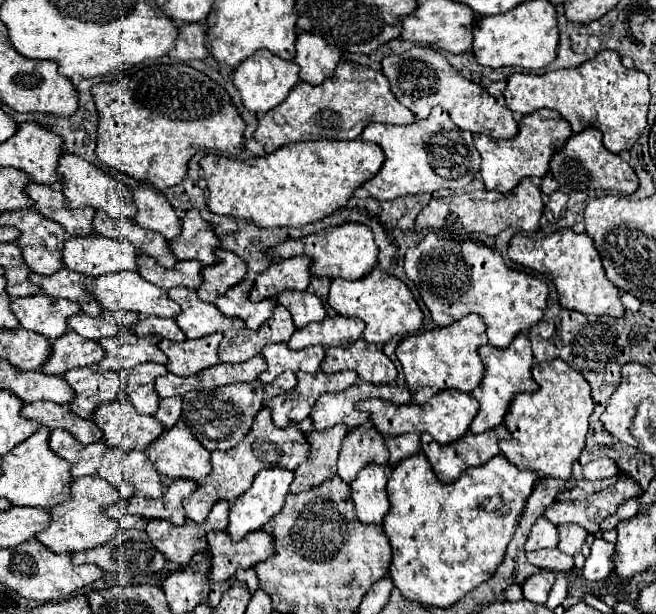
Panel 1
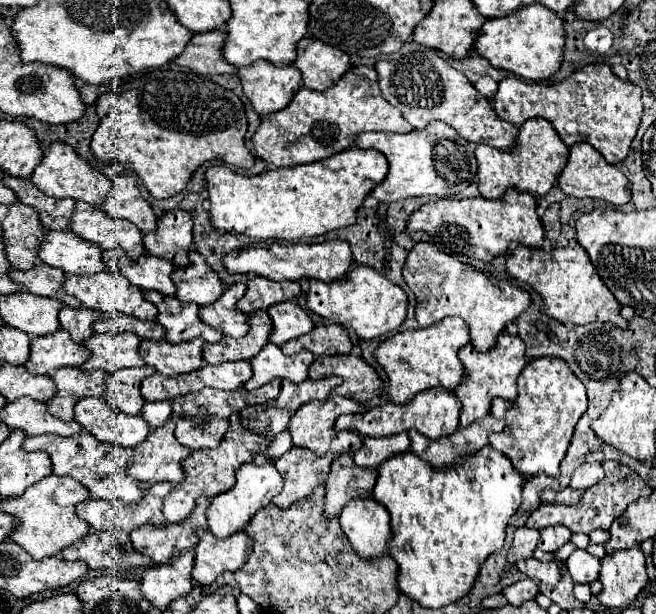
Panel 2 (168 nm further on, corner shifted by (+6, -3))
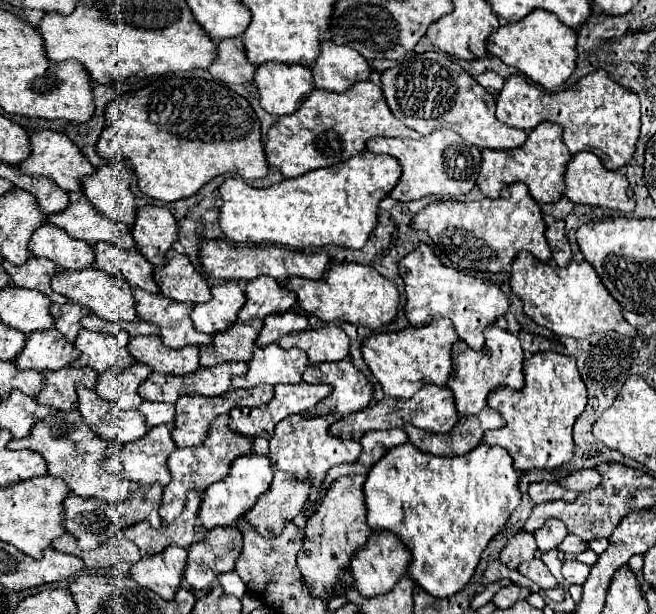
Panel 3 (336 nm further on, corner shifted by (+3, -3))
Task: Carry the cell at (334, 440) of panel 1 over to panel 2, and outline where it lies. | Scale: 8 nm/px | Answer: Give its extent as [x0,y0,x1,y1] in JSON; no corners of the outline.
[272,447,336,507]

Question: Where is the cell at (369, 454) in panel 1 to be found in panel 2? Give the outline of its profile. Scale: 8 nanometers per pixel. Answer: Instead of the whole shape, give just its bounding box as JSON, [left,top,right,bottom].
[324,453,376,519]

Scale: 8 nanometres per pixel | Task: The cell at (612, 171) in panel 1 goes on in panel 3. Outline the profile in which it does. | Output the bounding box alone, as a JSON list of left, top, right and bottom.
[563,151,635,213]

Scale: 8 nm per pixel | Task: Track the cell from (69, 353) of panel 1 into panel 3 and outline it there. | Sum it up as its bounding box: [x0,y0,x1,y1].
[15,329,79,371]

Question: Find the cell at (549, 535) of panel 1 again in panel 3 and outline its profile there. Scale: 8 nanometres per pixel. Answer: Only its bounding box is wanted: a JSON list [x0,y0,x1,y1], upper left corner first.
[499,531,537,569]

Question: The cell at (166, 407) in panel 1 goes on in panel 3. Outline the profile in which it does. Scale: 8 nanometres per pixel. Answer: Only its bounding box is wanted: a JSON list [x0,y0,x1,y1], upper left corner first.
[139,401,175,427]

